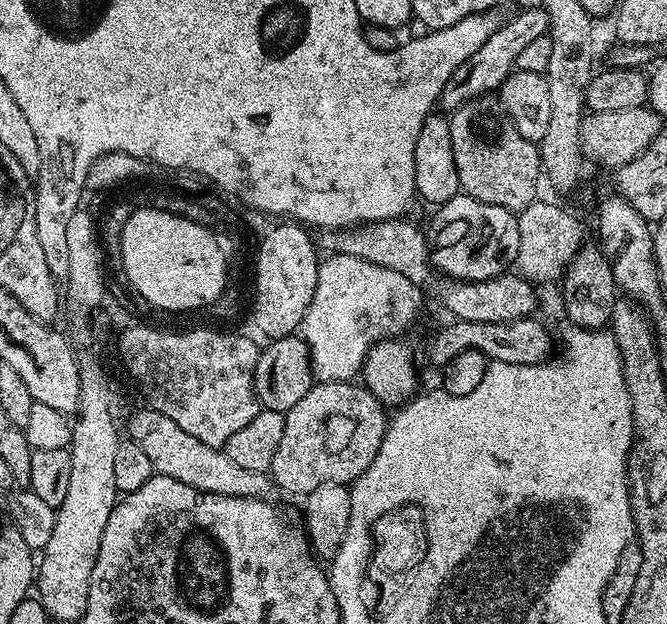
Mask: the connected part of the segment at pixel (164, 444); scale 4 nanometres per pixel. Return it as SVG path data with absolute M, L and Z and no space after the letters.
M143 406L128 420L127 439L139 446L150 458L150 466L157 476L178 478L178 482L186 482L186 486L194 486L200 492L213 492L219 496L255 496L267 497L274 485L265 473L254 470L242 470L224 451L214 446L206 446L206 442L198 442L191 434L186 434L174 421L166 418L157 408Z

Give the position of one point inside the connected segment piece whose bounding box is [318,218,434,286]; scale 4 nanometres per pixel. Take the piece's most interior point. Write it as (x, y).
(397, 244)

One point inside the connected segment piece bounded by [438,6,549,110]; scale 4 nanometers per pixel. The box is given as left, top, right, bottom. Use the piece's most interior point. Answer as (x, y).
(484, 72)

